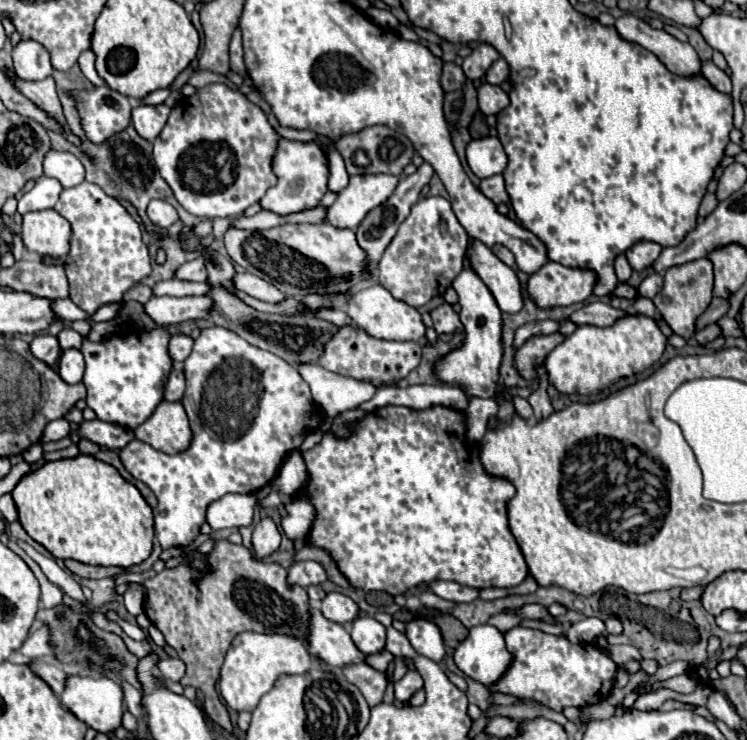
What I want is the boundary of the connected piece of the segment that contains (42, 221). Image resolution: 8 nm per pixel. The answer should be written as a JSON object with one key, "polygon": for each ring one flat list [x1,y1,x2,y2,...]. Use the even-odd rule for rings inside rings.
{"polygon":[[56,210,28,212,22,222,22,240,28,250,64,258,70,248,70,224]]}

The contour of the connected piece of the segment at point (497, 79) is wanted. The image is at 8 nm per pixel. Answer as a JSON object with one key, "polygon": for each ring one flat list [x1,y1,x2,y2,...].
{"polygon":[[498,58,486,72,486,80,490,84,502,84,504,80,508,80,508,74,510,74,510,68,506,64,504,58]]}

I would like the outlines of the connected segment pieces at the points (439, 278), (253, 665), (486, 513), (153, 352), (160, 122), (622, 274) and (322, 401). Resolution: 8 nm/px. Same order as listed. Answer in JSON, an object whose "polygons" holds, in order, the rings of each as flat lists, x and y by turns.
{"polygons":[[[424,196,412,206,410,216,400,224,394,240,380,258,378,282,388,288,394,298,400,298,410,306,424,306,432,296,444,294,456,274,464,268,468,238,468,232,458,222,446,198]],[[242,632,234,638,220,676,220,694,228,708,232,710,248,710,252,712,260,698,272,690,276,678,280,674,304,674,312,668,312,656,308,648,294,636,284,634,258,634,258,632]],[[404,406,378,408,370,414,366,414,364,420,360,420,354,426,354,434,348,440,336,438,330,432,324,432,322,442,316,444,312,450,302,454,304,462,308,466,308,472,310,472,310,480,298,492,298,496,310,498,310,502,316,508,316,518,314,518,314,524,310,528,310,534,308,534,308,542,328,550,332,554,332,558,336,560,340,572,346,576,346,580,352,586,362,588,364,592,384,590,388,594,402,594,404,590,408,590,412,586,418,586,422,582,430,584,432,580,454,580,458,584,464,584,464,586,470,586,476,590,514,588,514,586,522,584,528,578,528,566,524,562,524,556,520,552,516,538,512,536,512,532,508,528,508,518,506,518,506,504,516,494,516,490,508,480,494,478,494,476,486,474,486,470,482,468,482,464,478,460,478,454,480,454,480,446,470,444,466,440,466,418,464,418,464,414,458,410,452,410,452,408,444,408,444,406,434,406,428,410,410,410]],[[164,328,152,332,120,332,102,342,84,338,80,352,86,360,84,386,88,390,88,408,92,408,98,420,118,424,134,430,140,426,158,406,164,396,164,380,172,368,168,356,170,334]],[[166,104,136,106,132,110,132,124,142,138,152,142,160,134,160,130,164,128,168,114,170,114,170,108]],[[620,254,620,256,616,258,614,268,616,268,618,280,620,280,620,282,628,282,628,278,630,278,630,274,632,274,632,268,630,268,630,264,628,264,628,260,626,260,624,254]],[[298,364,296,370,308,382,318,408,322,408,322,412,328,416,336,416,344,410,360,406,368,402,376,392,372,384,348,380,346,376,320,368,318,364]]]}

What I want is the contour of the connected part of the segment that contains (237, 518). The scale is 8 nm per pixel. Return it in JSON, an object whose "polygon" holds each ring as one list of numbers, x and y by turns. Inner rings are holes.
{"polygon":[[224,496,224,500,216,500,208,506,206,522,212,530,220,528,244,528,252,526,254,520,254,504,256,496]]}

